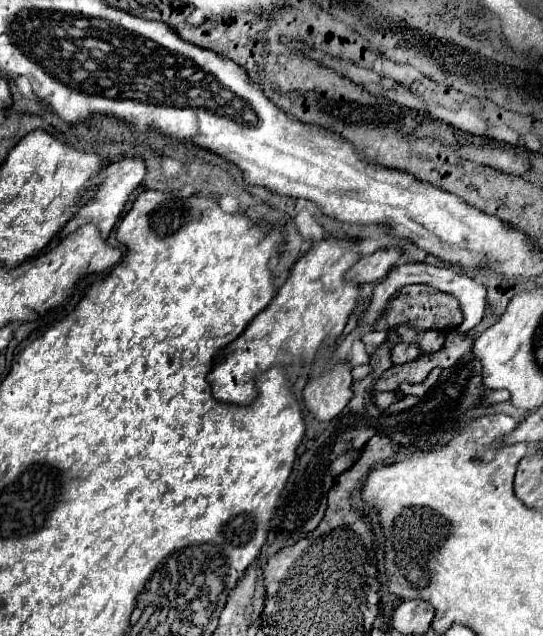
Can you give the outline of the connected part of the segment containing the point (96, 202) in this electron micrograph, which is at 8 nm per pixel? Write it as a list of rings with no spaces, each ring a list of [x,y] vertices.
[[[124,157],[124,159],[120,159],[120,161],[114,161],[114,163],[100,175],[100,187],[98,187],[96,197],[94,197],[92,201],[88,201],[88,203],[64,225],[62,235],[68,235],[68,233],[72,233],[78,225],[92,221],[92,223],[98,223],[100,233],[102,233],[102,237],[106,239],[108,233],[110,233],[110,229],[112,229],[114,223],[118,221],[120,213],[124,211],[126,201],[130,199],[130,195],[134,193],[134,189],[140,187],[140,183],[144,181],[144,177],[146,177],[146,165],[144,165],[144,159],[142,159],[142,157]]]

